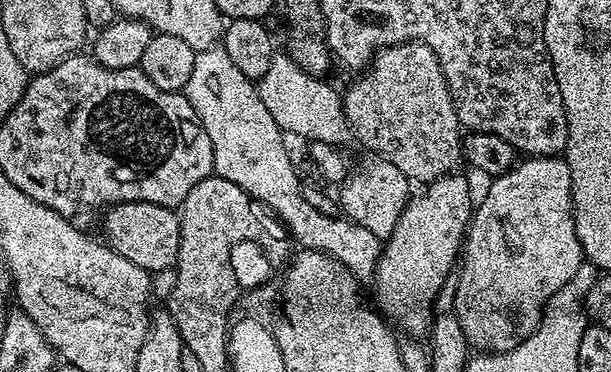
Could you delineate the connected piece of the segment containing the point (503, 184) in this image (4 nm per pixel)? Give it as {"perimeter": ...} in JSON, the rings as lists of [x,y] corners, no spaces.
{"perimeter":[[[559,156],[523,158],[504,176],[496,176],[488,184],[491,185],[483,201],[480,204],[478,201],[474,209],[461,249],[454,314],[460,320],[468,345],[480,353],[494,354],[513,350],[534,332],[549,298],[577,274],[577,266],[585,263],[585,257],[571,213],[571,175],[566,159]]]}

